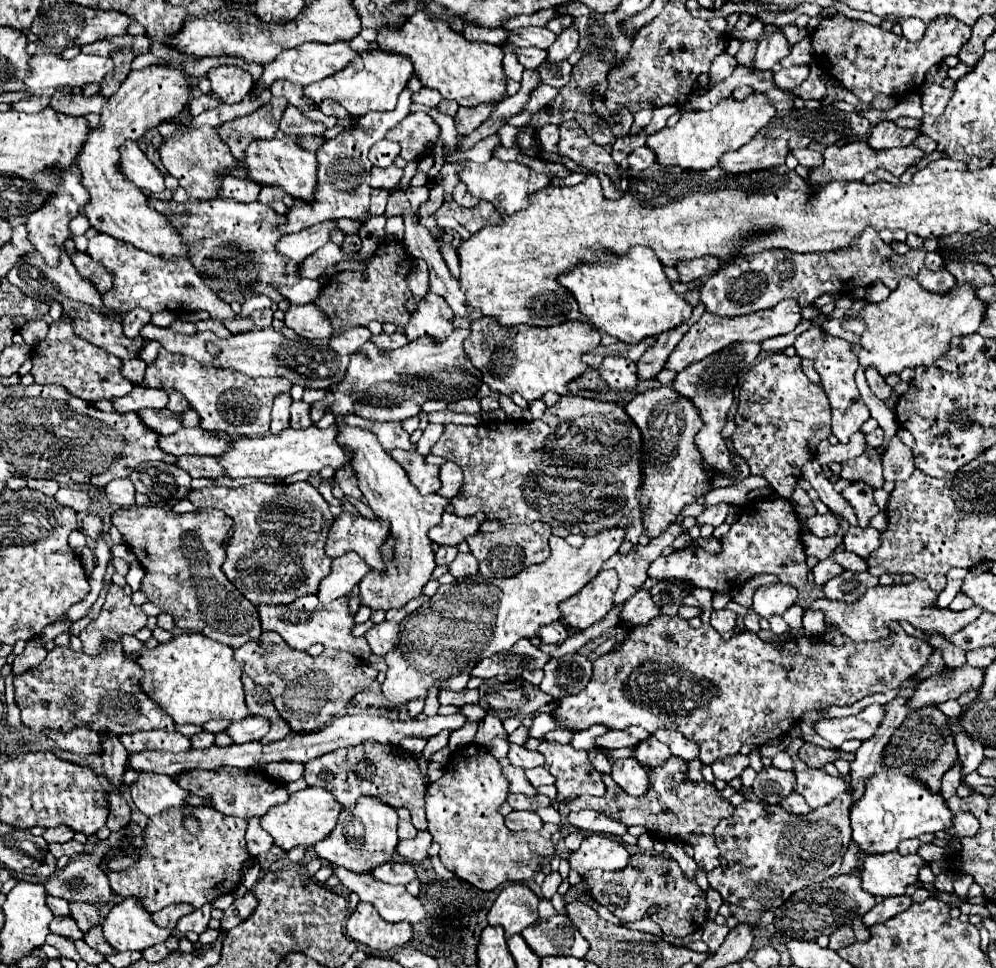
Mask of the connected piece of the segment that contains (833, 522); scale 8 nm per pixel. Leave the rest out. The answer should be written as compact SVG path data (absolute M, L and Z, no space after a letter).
M825 514L825 516L813 516L807 520L807 526L811 530L811 534L825 538L825 536L833 536L837 532L837 524L839 524L839 516L837 514Z

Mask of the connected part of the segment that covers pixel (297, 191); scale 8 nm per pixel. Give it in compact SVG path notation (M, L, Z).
M259 138L251 142L245 150L243 168L247 170L247 178L257 184L281 186L287 194L301 198L305 202L313 200L315 194L315 178L317 178L317 158L313 152L303 150L295 142L285 142L279 138Z

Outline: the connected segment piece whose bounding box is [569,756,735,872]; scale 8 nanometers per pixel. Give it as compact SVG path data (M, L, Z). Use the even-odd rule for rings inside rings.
M671 756L665 762L665 766L653 768L649 772L651 790L647 792L647 796L635 798L635 796L627 796L625 790L619 788L609 774L603 774L607 794L601 798L593 798L593 796L575 798L569 802L569 810L587 810L587 808L597 810L607 814L609 818L621 820L627 826L635 826L635 824L645 826L655 840L663 840L663 842L675 840L675 842L691 844L695 848L697 868L709 872L719 866L719 850L715 846L713 830L723 818L729 818L735 812L735 806L731 806L729 800L723 800L713 784L689 782L685 780L685 776L687 776L687 762L677 756Z

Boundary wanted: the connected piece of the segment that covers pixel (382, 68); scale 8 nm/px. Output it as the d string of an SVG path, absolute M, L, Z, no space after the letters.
M363 52L361 56L365 62L361 70L355 70L349 66L321 82L305 86L303 88L305 96L315 106L319 106L325 98L331 98L331 100L339 102L355 118L363 116L369 110L377 110L377 112L393 110L403 86L407 86L409 78L413 76L413 66L411 66L409 58L403 58L399 54L387 54L387 52Z

